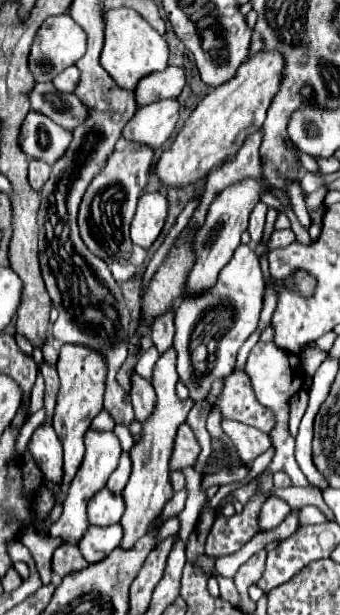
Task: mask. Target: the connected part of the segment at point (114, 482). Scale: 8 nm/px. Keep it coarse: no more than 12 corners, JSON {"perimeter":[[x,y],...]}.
{"perimeter":[[123,451],[117,470],[109,476],[107,486],[113,492],[125,488],[132,462]]}

